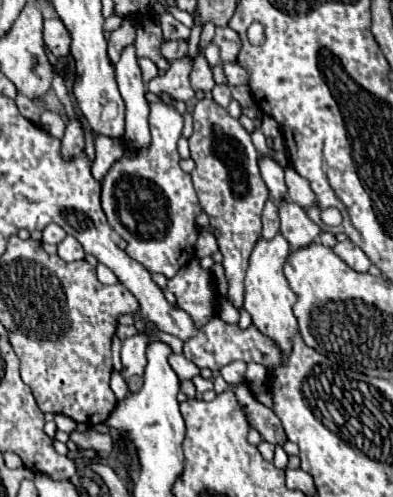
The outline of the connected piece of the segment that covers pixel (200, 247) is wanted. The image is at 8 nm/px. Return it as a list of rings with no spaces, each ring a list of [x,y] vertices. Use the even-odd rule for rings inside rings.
[[[205,229],[199,231],[199,239],[197,239],[197,243],[195,243],[195,255],[197,255],[197,257],[213,255],[217,249],[219,249],[219,247],[217,247],[217,241],[215,241],[213,233],[211,233],[211,231],[205,231]]]

